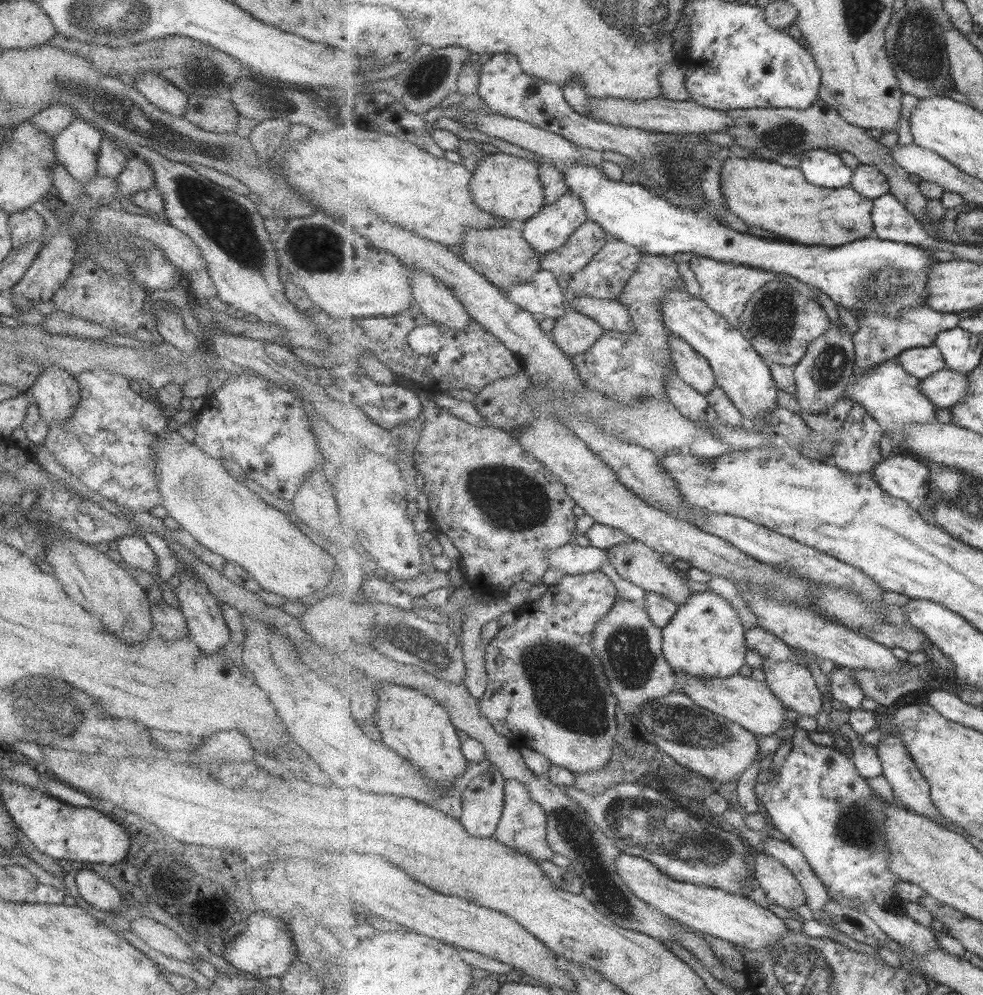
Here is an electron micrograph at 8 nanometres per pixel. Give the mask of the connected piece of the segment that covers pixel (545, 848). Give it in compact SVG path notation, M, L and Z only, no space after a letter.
M515 779L506 781L506 807L498 824L498 829L494 831L493 838L508 847L513 847L519 852L531 856L533 860L540 858L551 861L556 853L548 841L547 811L531 796L530 789L526 787L526 784Z

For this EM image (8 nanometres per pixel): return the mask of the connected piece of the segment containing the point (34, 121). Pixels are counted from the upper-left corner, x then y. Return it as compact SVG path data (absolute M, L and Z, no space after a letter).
M53 104L35 113L28 121L43 134L51 138L61 134L75 119L75 113L67 105Z

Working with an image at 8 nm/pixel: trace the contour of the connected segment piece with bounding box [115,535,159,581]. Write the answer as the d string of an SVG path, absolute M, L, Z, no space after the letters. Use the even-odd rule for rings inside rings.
M128 535L115 540L121 564L126 568L139 568L158 581L157 558L141 537Z

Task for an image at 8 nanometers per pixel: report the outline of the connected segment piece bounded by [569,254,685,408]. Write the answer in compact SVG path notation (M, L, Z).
M644 254L640 267L634 272L618 299L629 307L634 320L634 330L630 334L607 330L606 335L589 350L569 356L585 385L625 408L635 406L639 400L666 399L666 376L675 369L668 346L670 334L673 332L666 328L660 308L664 294L671 289L685 289L679 274L679 263L674 262L670 255Z

